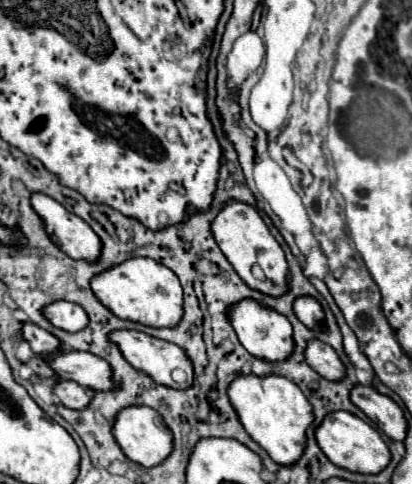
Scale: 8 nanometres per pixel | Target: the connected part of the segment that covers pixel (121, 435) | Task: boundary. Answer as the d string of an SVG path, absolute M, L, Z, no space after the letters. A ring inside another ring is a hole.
M129 405L123 407L113 423L113 437L117 441L117 445L121 447L121 451L135 463L143 465L143 467L155 467L159 465L173 449L173 435L171 431L165 427L161 415L151 409L151 407L143 407L143 405Z

